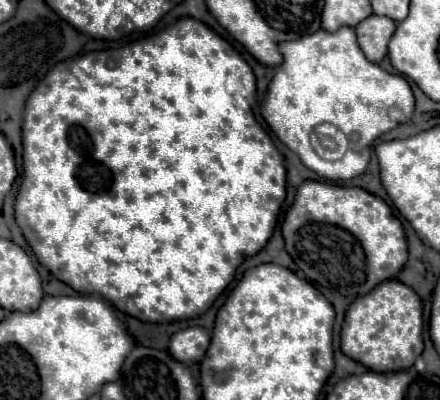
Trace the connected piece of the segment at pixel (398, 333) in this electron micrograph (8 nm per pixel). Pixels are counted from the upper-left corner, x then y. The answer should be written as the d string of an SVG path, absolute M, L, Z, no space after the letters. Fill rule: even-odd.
M390 279L382 285L376 285L370 293L356 297L346 311L346 319L340 329L340 345L344 355L378 373L412 367L424 349L422 303L414 289Z

